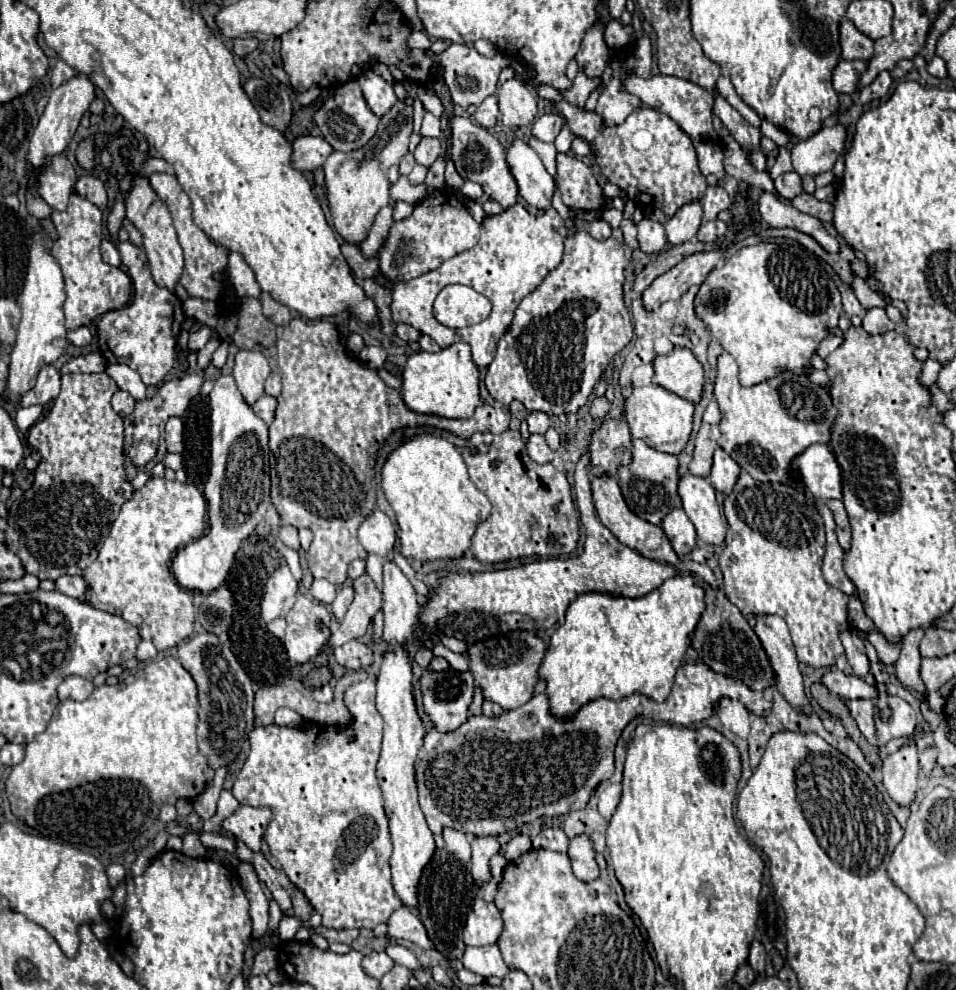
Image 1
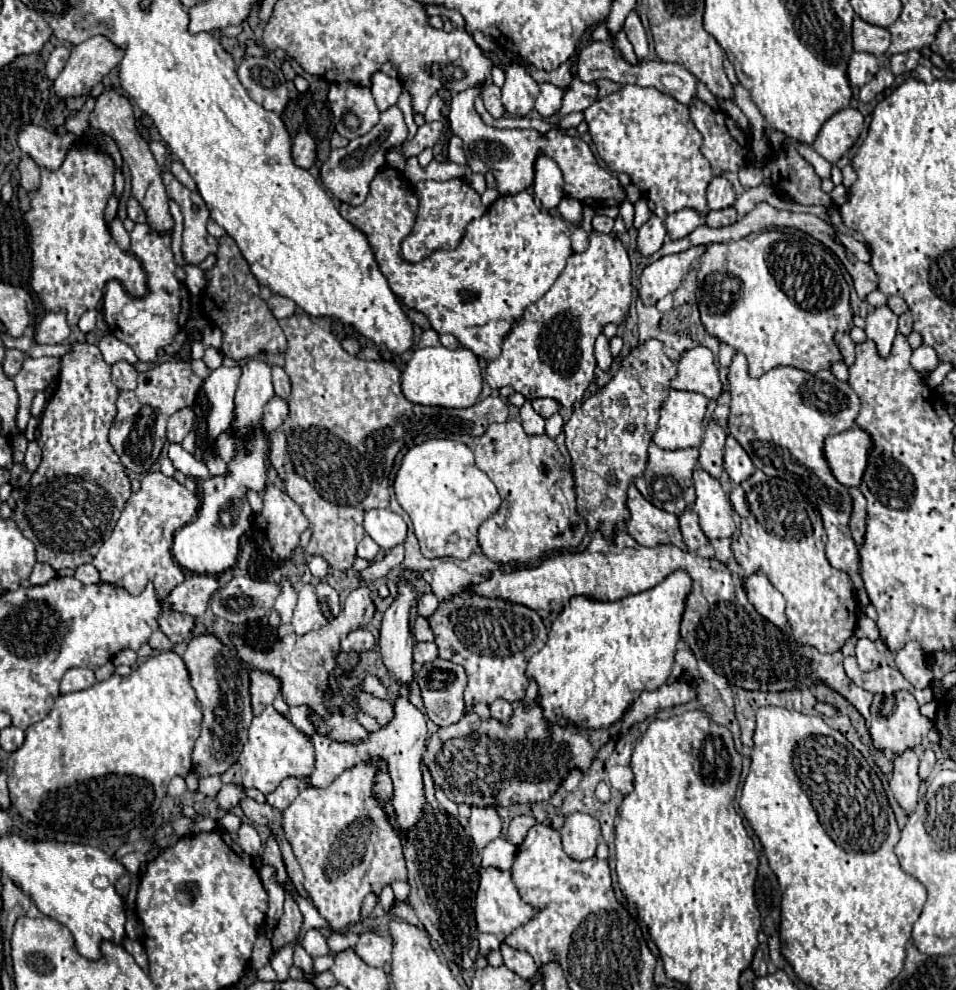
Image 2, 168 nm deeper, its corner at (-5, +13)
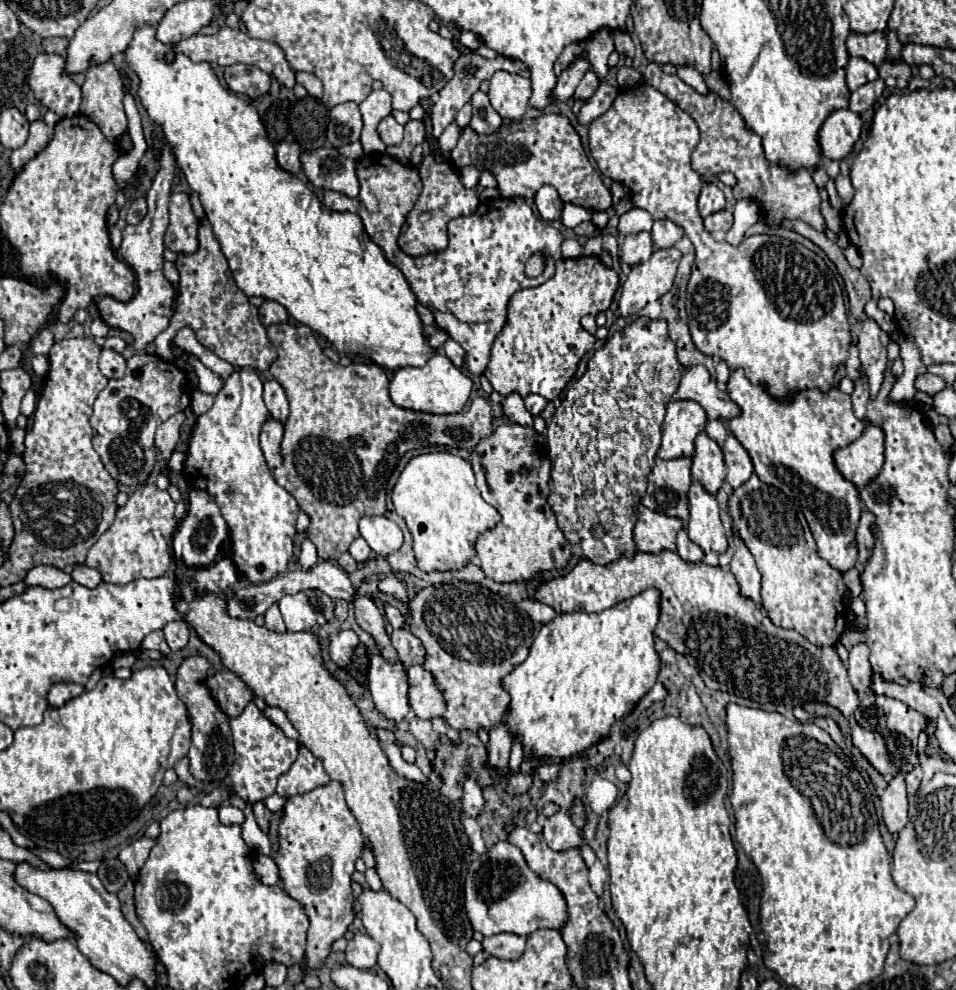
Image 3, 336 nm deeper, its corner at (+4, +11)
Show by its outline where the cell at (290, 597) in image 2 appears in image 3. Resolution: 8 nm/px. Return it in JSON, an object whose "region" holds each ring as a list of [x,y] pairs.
{"region":[[[272,605],[266,613],[264,613],[264,619],[266,619],[266,627],[276,631],[276,633],[284,633],[286,631],[286,625],[284,625],[284,619],[280,615],[280,609],[278,605]]]}

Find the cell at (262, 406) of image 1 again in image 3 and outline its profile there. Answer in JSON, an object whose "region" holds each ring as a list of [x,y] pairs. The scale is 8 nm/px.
{"region":[[[268,419],[264,423],[264,429],[260,433],[260,443],[262,443],[262,453],[270,469],[276,469],[282,465],[282,455],[280,455],[280,443],[282,443],[284,427],[278,421]]]}

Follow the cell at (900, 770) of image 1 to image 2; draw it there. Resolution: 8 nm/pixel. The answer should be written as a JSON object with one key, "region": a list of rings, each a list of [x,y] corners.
{"region":[[[907,749],[901,755],[893,757],[893,773],[889,779],[891,791],[895,793],[895,799],[899,801],[899,805],[911,813],[917,799],[919,799],[919,757],[915,753],[915,749]]]}

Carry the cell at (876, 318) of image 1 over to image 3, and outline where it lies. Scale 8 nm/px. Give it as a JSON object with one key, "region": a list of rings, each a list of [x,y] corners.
{"region":[[[866,319],[858,335],[858,351],[860,351],[862,371],[868,379],[870,399],[876,399],[884,381],[884,373],[888,369],[886,345],[888,345],[888,333],[884,333],[874,319]]]}

